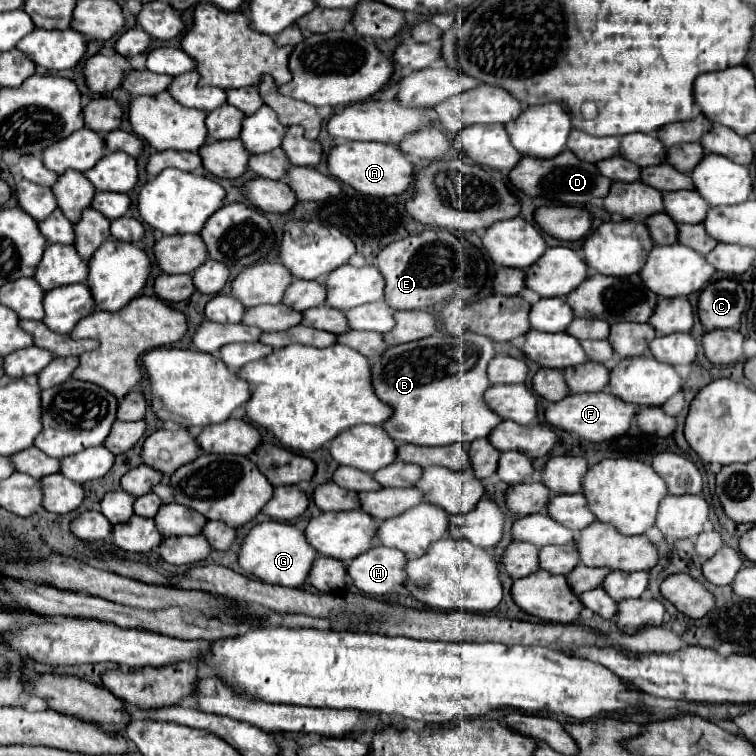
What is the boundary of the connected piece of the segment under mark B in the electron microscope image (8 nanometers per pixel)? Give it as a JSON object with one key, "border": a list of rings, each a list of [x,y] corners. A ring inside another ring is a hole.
{"border":[[[434,334],[416,342],[390,346],[372,366],[372,384],[376,396],[394,408],[392,418],[384,422],[384,430],[396,442],[418,446],[448,446],[454,442],[470,444],[476,438],[486,438],[502,422],[502,418],[498,418],[498,414],[494,414],[484,402],[484,392],[492,386],[488,382],[486,368],[496,354],[494,342],[480,334],[474,334],[472,342],[450,334]]]}

